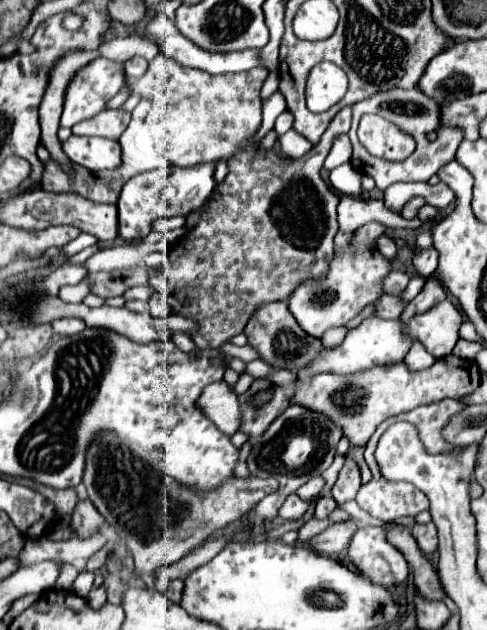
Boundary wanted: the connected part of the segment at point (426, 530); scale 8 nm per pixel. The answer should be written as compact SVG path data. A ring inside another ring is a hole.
M426 523L426 525L414 525L412 527L412 535L418 541L422 553L432 555L436 551L436 527L434 523Z

